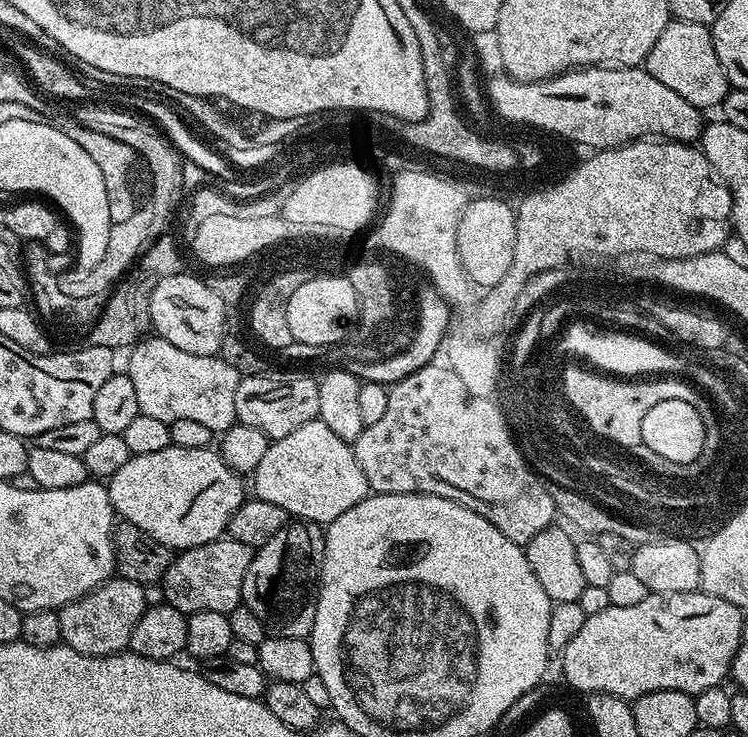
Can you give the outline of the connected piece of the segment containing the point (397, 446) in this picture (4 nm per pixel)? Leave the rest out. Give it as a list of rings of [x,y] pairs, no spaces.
[[[433,362],[391,385],[388,389],[390,403],[382,419],[367,425],[354,441],[358,466],[362,466],[362,474],[366,474],[366,482],[373,493],[421,492],[438,498],[450,498],[450,502],[458,502],[466,506],[466,510],[482,514],[482,518],[502,530],[510,542],[523,546],[530,486],[537,474],[522,454],[517,454],[509,444],[504,424],[489,397],[480,397],[482,404],[472,404],[476,402],[476,396],[473,400],[468,398],[470,390],[458,386],[462,381],[450,367]]]

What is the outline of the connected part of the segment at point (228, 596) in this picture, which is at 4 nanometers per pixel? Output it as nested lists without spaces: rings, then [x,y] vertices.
[[[221,538],[173,555],[162,579],[164,599],[182,613],[218,610],[230,613],[242,604],[242,582],[250,570],[253,549],[242,542]]]

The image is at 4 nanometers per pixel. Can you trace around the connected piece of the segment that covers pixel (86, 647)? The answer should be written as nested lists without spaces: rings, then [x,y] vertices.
[[[113,578],[70,602],[58,612],[61,641],[78,650],[78,654],[87,656],[115,656],[117,652],[125,651],[146,607],[144,589],[145,585],[138,581]]]

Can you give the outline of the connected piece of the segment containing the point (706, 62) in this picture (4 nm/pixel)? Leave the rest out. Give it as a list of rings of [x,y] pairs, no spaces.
[[[669,19],[666,30],[662,30],[658,42],[654,42],[654,50],[650,50],[642,67],[645,72],[658,78],[662,86],[670,86],[674,94],[682,94],[686,102],[701,110],[712,108],[715,104],[716,107],[723,105],[730,91],[722,62],[718,62],[718,54],[714,54],[712,30],[707,24]]]

